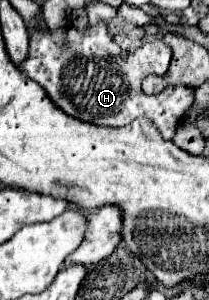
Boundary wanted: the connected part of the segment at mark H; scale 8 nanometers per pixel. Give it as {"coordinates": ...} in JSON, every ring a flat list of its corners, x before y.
{"coordinates":[[67,21,67,27,61,25,57,29,49,29,45,23,31,25,29,53,19,67,21,71,25,71,29,79,37,81,45,89,49,99,69,117,75,117,79,121,93,123,93,125,103,125,103,127,125,127,137,117,147,117,155,123,157,129,161,129,165,139,171,139,181,119,193,105,193,89,187,85,167,85,159,95,145,95,141,91,143,77,149,73,165,75,169,69,169,61,171,61,171,47,165,45,161,39,153,43,145,43,133,51,125,51,111,39,107,23,97,23,97,25,87,23,85,31,79,31,71,25,71,21]]}

